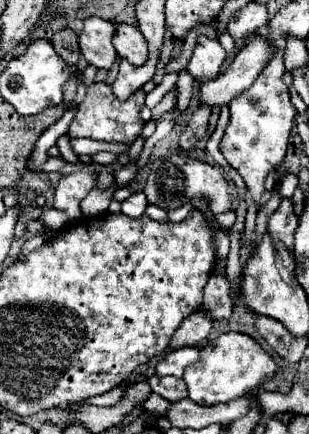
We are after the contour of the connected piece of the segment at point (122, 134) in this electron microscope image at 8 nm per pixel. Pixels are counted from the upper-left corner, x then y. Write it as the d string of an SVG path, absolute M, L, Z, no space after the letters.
M103 81L91 83L87 89L87 97L79 105L77 115L75 115L67 135L69 137L87 137L87 139L97 139L97 141L107 141L107 143L131 145L141 135L141 129L145 125L145 121L141 119L141 107L145 105L145 97L147 97L147 93L143 89L139 89L127 101L119 101L117 97L113 97L111 85L107 85Z

